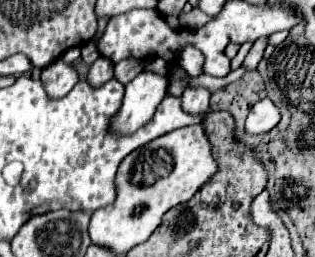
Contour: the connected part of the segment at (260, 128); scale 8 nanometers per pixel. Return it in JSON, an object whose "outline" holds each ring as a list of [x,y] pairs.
{"outline":[[[266,97],[266,99],[258,101],[256,105],[252,105],[252,109],[246,117],[246,123],[244,123],[244,131],[248,135],[268,133],[278,121],[280,121],[280,113],[278,113],[276,105]]]}

